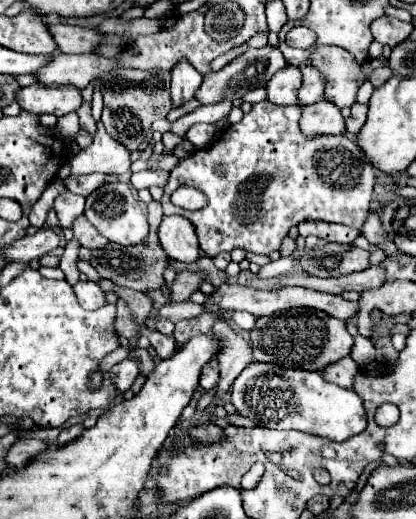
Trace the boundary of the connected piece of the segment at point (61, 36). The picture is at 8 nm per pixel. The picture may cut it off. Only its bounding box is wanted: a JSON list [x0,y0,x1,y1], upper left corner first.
[48,21,104,53]

